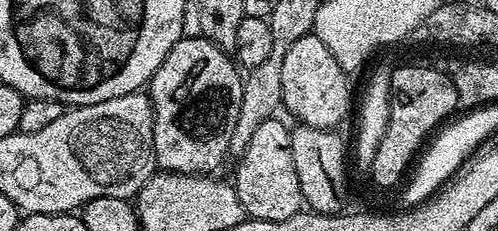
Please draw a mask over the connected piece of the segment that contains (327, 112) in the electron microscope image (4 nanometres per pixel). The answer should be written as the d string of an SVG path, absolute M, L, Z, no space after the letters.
M312 32L301 36L301 40L297 40L297 44L289 48L289 52L285 52L285 60L281 63L282 109L288 110L296 118L294 121L304 126L322 130L338 127L338 122L346 116L347 109L351 106L351 86L347 83L347 78L348 71L343 70L341 64L337 64L337 56L333 56L333 52L329 52L329 48L321 44L316 34Z

